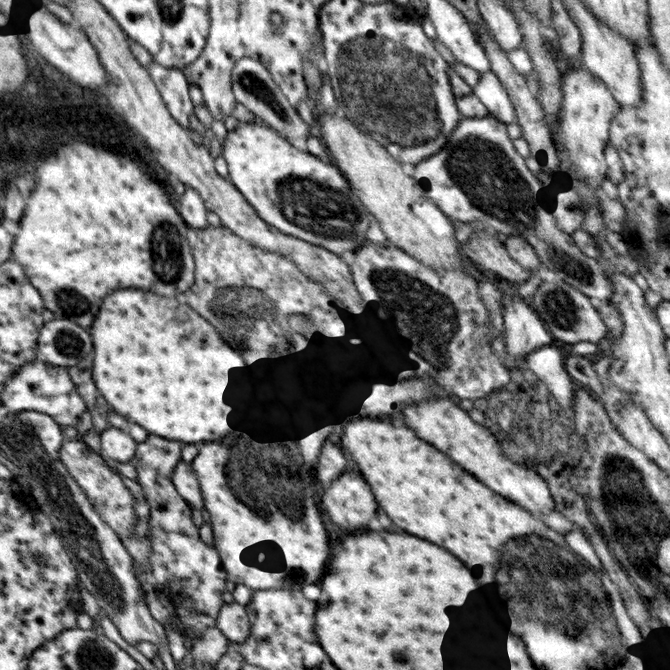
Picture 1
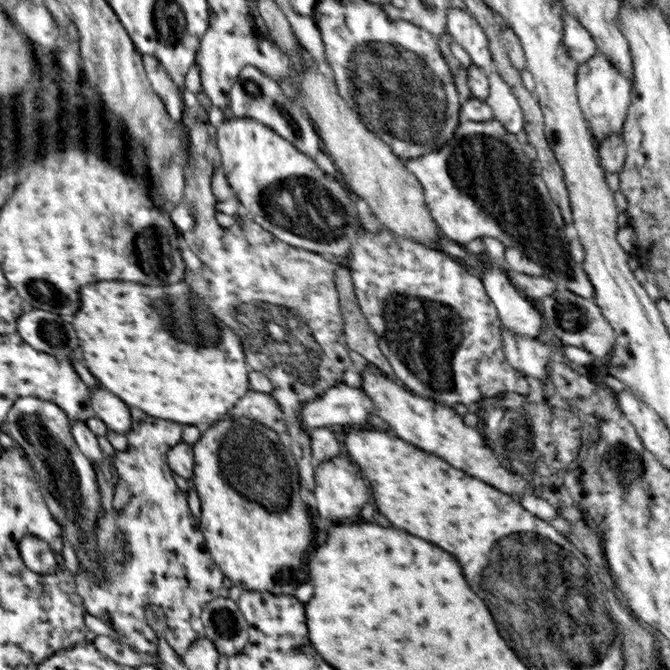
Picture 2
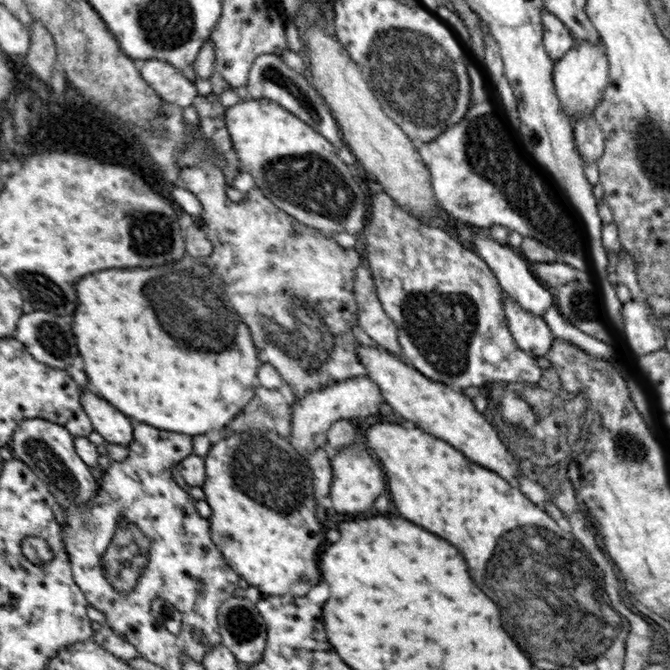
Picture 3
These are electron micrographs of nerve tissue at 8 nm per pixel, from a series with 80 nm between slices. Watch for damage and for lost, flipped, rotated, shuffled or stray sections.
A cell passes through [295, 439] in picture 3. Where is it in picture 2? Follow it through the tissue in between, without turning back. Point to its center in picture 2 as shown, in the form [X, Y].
[347, 404]

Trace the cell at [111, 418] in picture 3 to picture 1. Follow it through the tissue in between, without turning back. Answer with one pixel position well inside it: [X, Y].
[116, 444]

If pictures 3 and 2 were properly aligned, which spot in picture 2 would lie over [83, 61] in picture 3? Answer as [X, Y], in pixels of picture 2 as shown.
[97, 53]

